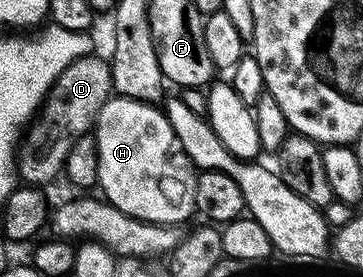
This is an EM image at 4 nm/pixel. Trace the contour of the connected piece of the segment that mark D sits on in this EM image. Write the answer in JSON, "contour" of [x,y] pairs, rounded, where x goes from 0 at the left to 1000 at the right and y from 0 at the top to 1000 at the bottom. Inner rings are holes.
{"contour":[[[248,195],[220,202],[207,224],[196,224],[196,238],[185,238],[185,253],[174,253],[174,267],[163,267],[143,325],[124,343],[124,372],[113,379],[102,415],[72,458],[52,509],[47,632],[72,668],[127,671],[124,664],[140,661],[154,635],[165,639],[179,603],[185,542],[196,542],[196,527],[223,491],[248,487],[251,466],[267,444],[273,397],[314,343],[311,285],[306,282],[300,238],[303,220],[298,213],[275,217],[267,195]]]}

